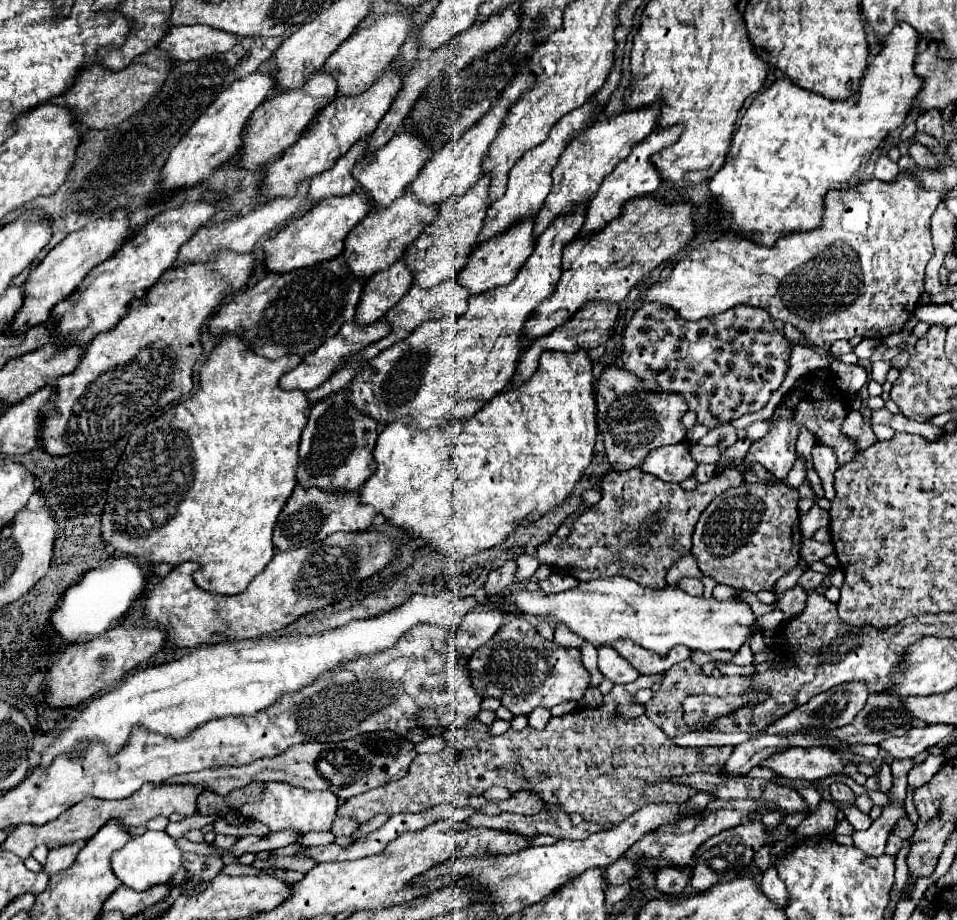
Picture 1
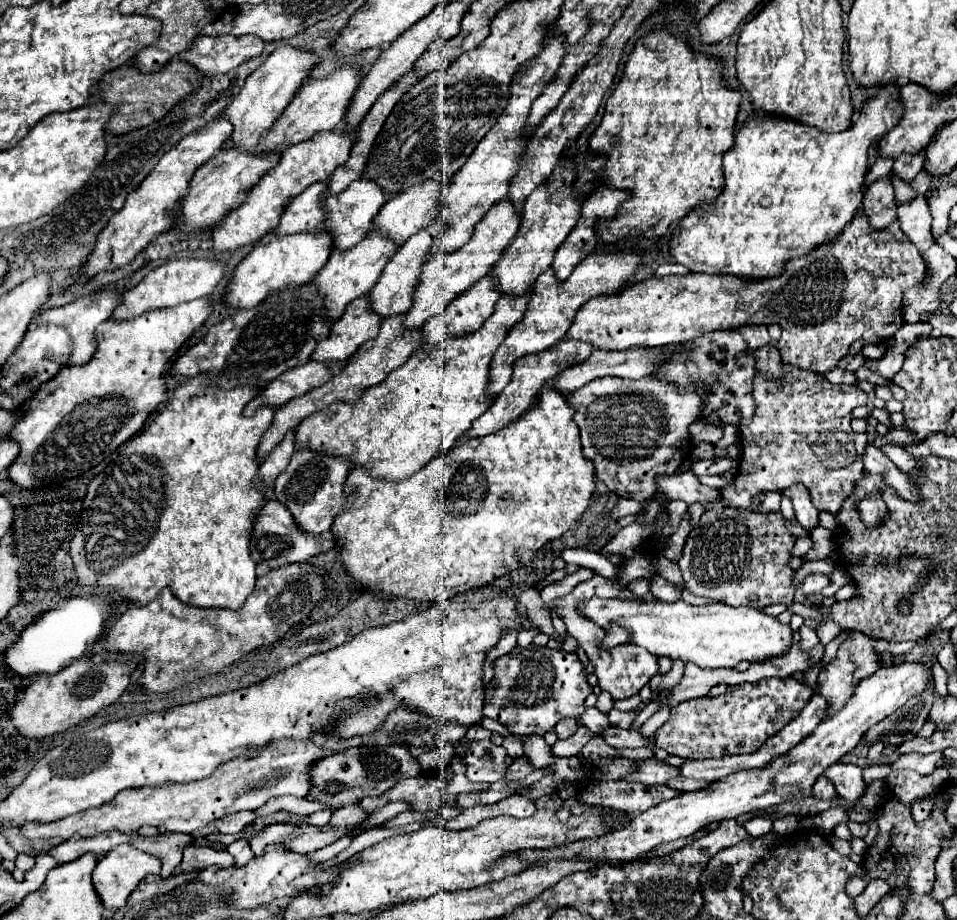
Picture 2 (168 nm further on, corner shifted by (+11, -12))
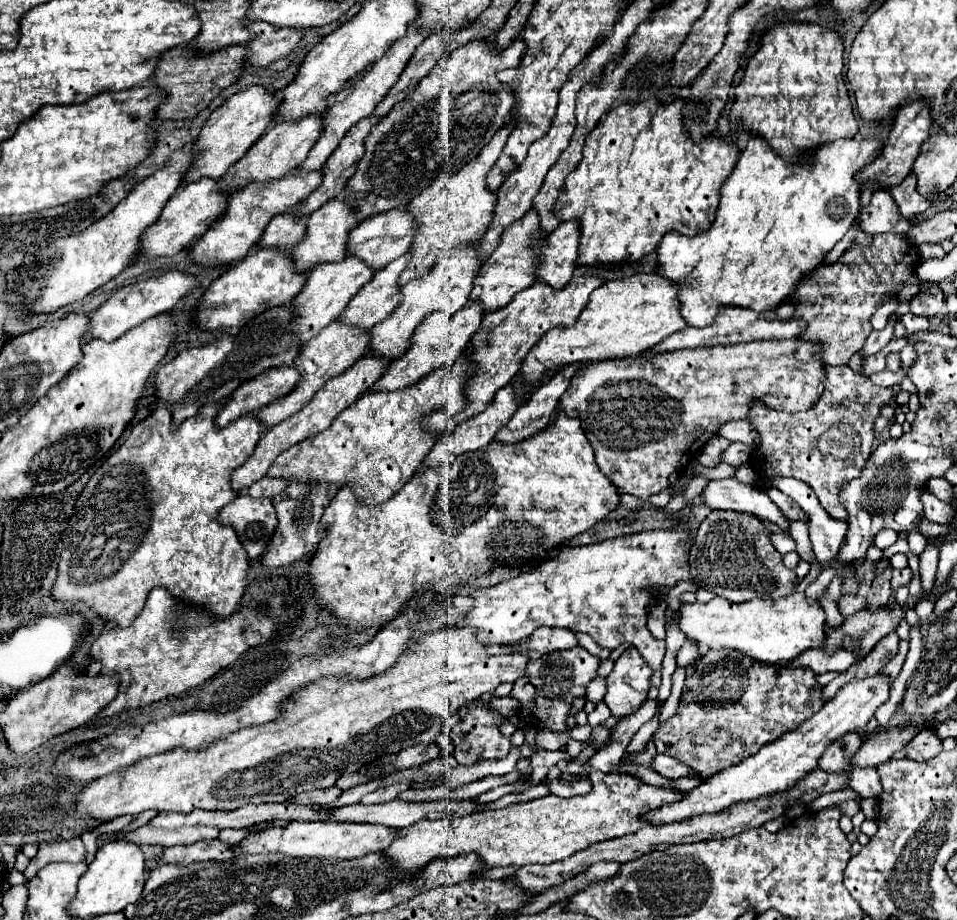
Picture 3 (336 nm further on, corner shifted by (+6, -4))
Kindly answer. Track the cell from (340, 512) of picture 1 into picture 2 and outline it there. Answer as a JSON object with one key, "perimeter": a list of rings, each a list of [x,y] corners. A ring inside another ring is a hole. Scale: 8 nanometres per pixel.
{"perimeter":[[[276,499],[266,501],[264,509],[260,511],[260,517],[256,519],[254,531],[252,531],[252,539],[250,539],[250,551],[252,551],[252,559],[258,565],[264,565],[268,569],[276,569],[288,563],[302,563],[308,561],[310,557],[330,551],[336,547],[336,539],[328,537],[324,539],[318,533],[308,533],[304,529],[300,529],[300,525],[296,525],[292,513]]]}

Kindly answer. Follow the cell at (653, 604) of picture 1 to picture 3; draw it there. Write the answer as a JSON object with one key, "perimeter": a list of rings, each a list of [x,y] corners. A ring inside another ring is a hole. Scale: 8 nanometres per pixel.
{"perimeter":[[[791,593],[787,597],[779,599],[751,599],[745,603],[731,603],[723,597],[713,597],[709,603],[693,603],[681,607],[681,619],[679,629],[687,633],[689,639],[697,641],[699,645],[705,645],[709,649],[735,649],[741,653],[751,655],[757,661],[769,663],[769,665],[783,665],[787,661],[793,661],[797,655],[801,655],[807,649],[821,649],[825,647],[825,611],[819,603],[819,599],[809,599],[805,593]]]}

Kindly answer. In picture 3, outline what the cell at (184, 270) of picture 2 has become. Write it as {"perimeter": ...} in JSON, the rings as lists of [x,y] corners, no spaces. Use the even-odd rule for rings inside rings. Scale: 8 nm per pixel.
{"perimeter":[[[169,271],[169,273],[159,273],[157,277],[151,277],[147,281],[139,281],[139,283],[133,283],[133,285],[117,289],[95,311],[95,315],[91,315],[89,329],[83,335],[83,343],[91,341],[91,339],[103,339],[103,341],[119,339],[129,329],[133,329],[133,327],[141,325],[143,321],[147,321],[151,317],[157,317],[157,315],[169,311],[171,307],[175,307],[175,303],[179,299],[183,299],[193,287],[195,287],[195,277],[179,273],[179,271]]]}

